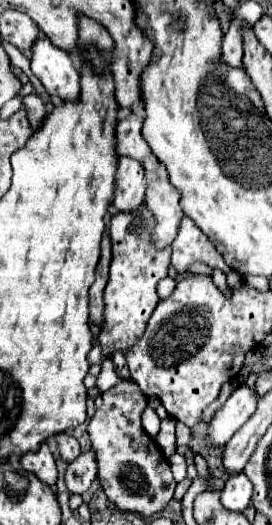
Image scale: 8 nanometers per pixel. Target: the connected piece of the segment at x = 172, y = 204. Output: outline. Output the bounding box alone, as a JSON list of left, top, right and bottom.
[144,182,184,248]

